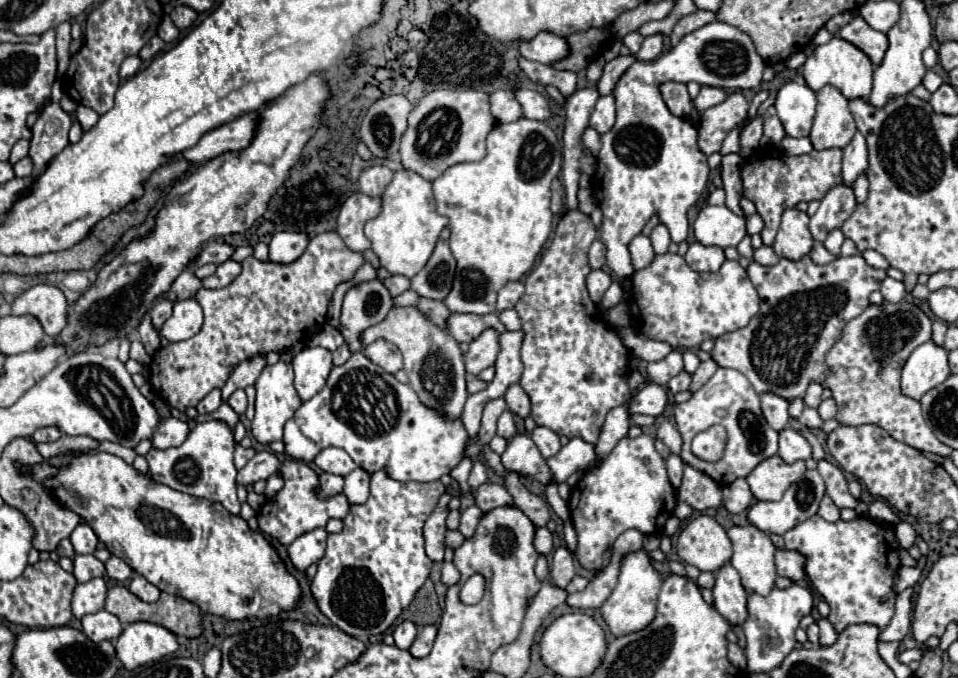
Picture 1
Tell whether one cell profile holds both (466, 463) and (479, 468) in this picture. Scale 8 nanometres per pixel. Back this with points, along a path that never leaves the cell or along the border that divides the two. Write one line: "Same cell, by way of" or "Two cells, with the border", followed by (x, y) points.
Two cells, with the border (471, 490), (471, 487), (468, 485), (467, 480), (470, 476), (470, 471), (472, 470), (474, 460)

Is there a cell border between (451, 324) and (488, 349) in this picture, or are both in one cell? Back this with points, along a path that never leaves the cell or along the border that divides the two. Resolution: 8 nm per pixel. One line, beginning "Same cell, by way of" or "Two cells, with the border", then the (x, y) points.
Two cells, with the border (467, 346), (488, 327), (496, 329), (501, 334)

